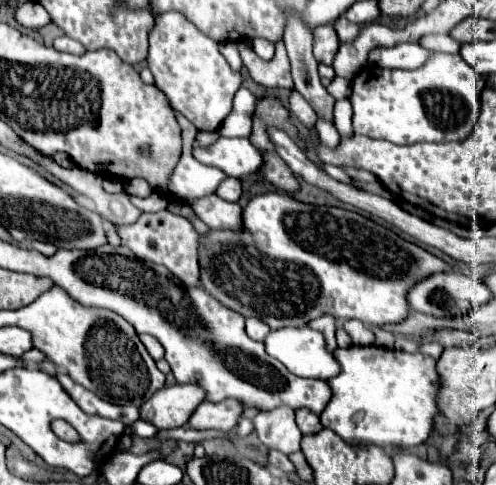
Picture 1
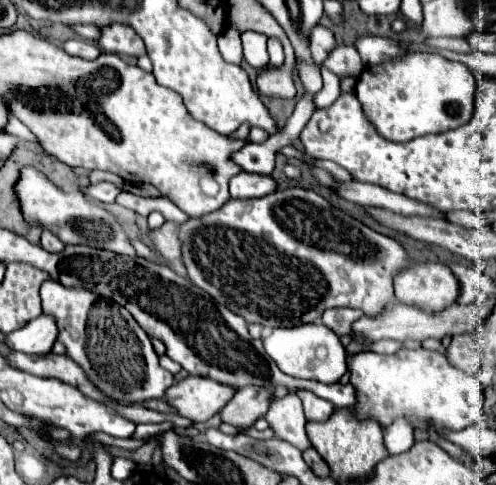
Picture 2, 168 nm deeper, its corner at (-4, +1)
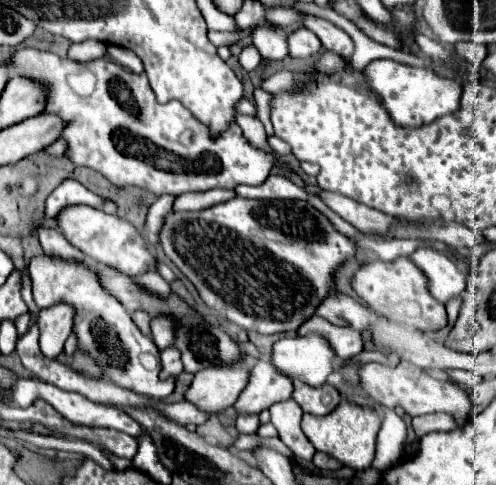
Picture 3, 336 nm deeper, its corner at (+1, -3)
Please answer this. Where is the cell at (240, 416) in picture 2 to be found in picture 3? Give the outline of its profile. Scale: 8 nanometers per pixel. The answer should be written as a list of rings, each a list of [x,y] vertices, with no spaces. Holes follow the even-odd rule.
[[[260,358],[234,408],[238,414],[260,414],[264,408],[288,400],[292,396],[292,388],[292,380],[288,376],[276,372],[276,366],[272,366],[270,360]]]

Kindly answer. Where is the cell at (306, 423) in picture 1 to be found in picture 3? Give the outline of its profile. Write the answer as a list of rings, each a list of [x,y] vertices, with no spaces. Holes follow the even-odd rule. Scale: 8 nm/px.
[[[294,382],[294,394],[292,398],[298,402],[298,406],[304,412],[324,416],[330,414],[340,404],[340,392],[332,384],[322,384],[320,388],[308,388],[306,384]]]

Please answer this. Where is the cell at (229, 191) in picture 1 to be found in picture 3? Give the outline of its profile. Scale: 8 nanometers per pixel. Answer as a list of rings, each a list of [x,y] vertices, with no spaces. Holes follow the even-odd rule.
[[[268,176],[262,186],[238,186],[236,194],[258,200],[308,200],[306,190],[284,176]]]

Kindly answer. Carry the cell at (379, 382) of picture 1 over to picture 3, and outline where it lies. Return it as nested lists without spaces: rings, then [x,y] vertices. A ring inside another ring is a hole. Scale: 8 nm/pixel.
[[[376,362],[364,364],[360,368],[360,384],[362,388],[380,404],[394,408],[396,404],[400,404],[404,408],[404,412],[408,412],[410,416],[422,416],[422,414],[430,414],[430,412],[448,412],[456,418],[458,426],[464,426],[472,414],[472,400],[470,394],[460,388],[458,384],[450,382],[450,380],[436,380],[428,374],[428,370],[420,370],[414,368],[408,362],[400,362],[396,368],[388,368]]]

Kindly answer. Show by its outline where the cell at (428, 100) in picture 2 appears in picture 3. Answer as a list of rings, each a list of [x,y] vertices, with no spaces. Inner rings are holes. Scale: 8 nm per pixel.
[[[374,60],[366,66],[366,78],[370,88],[378,92],[392,120],[406,128],[416,128],[420,124],[430,124],[444,114],[452,114],[460,106],[462,84],[454,78],[440,78],[432,70],[414,68],[396,60]]]

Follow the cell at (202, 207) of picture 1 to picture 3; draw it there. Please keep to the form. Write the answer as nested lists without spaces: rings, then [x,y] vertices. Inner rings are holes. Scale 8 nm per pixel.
[[[24,48],[14,52],[12,72],[22,76],[30,76],[42,84],[50,86],[50,96],[46,104],[46,112],[58,114],[62,120],[68,120],[68,126],[62,138],[70,144],[68,158],[78,166],[88,166],[102,176],[106,176],[116,186],[136,184],[154,194],[182,194],[182,192],[204,192],[212,188],[236,188],[238,184],[260,186],[270,170],[272,156],[252,148],[240,132],[240,126],[232,122],[218,136],[210,134],[210,128],[196,120],[190,110],[186,110],[180,102],[170,100],[160,104],[148,84],[146,74],[134,74],[124,70],[120,64],[110,60],[94,60],[94,62],[72,62],[68,58],[58,58],[52,52],[42,52],[34,48]],[[190,128],[190,144],[182,144],[180,136]]]

